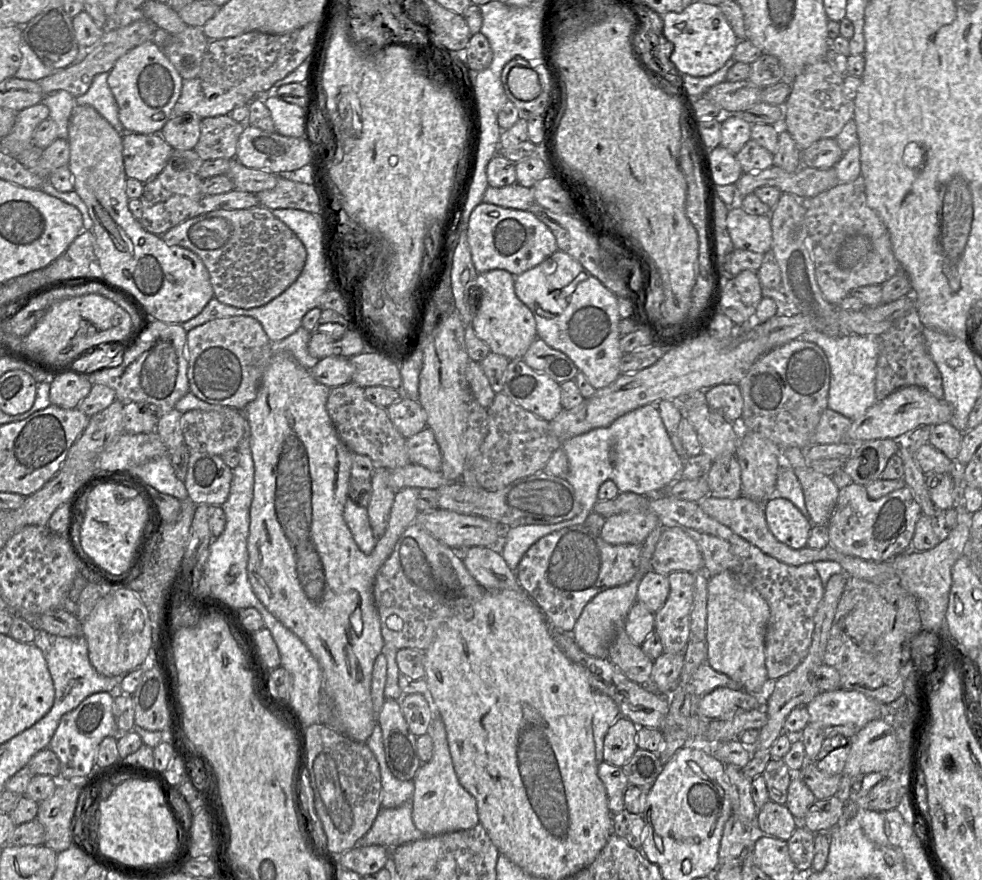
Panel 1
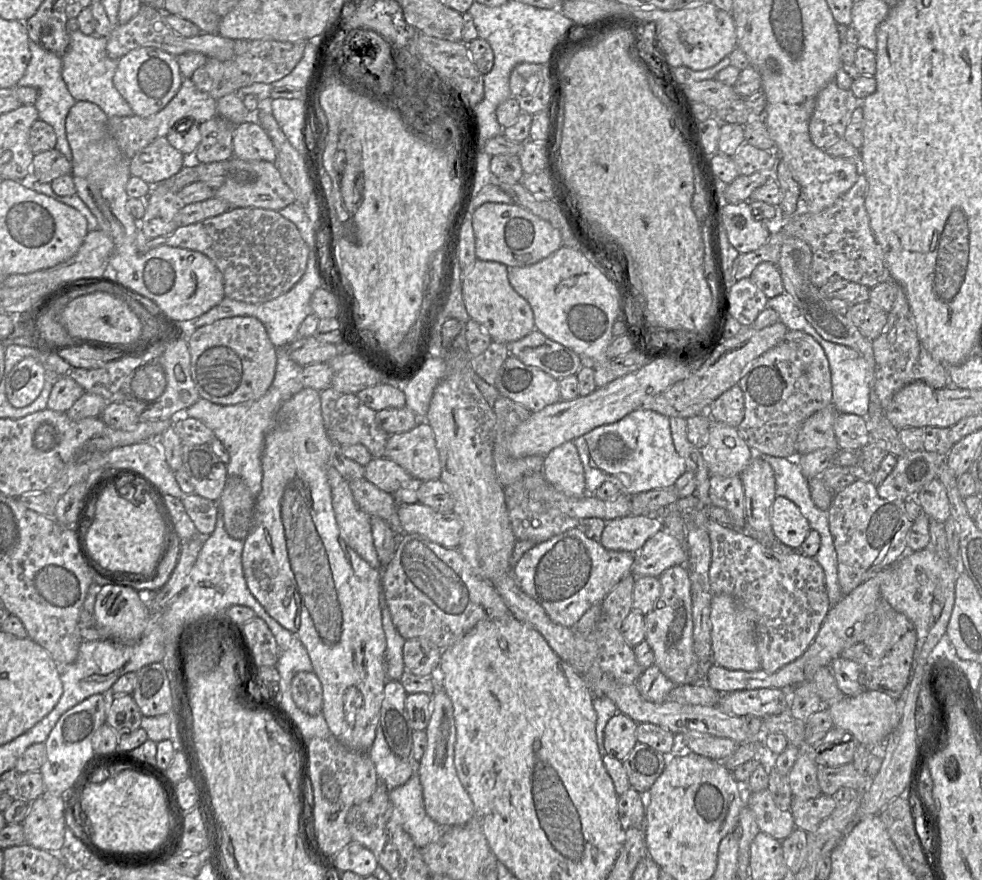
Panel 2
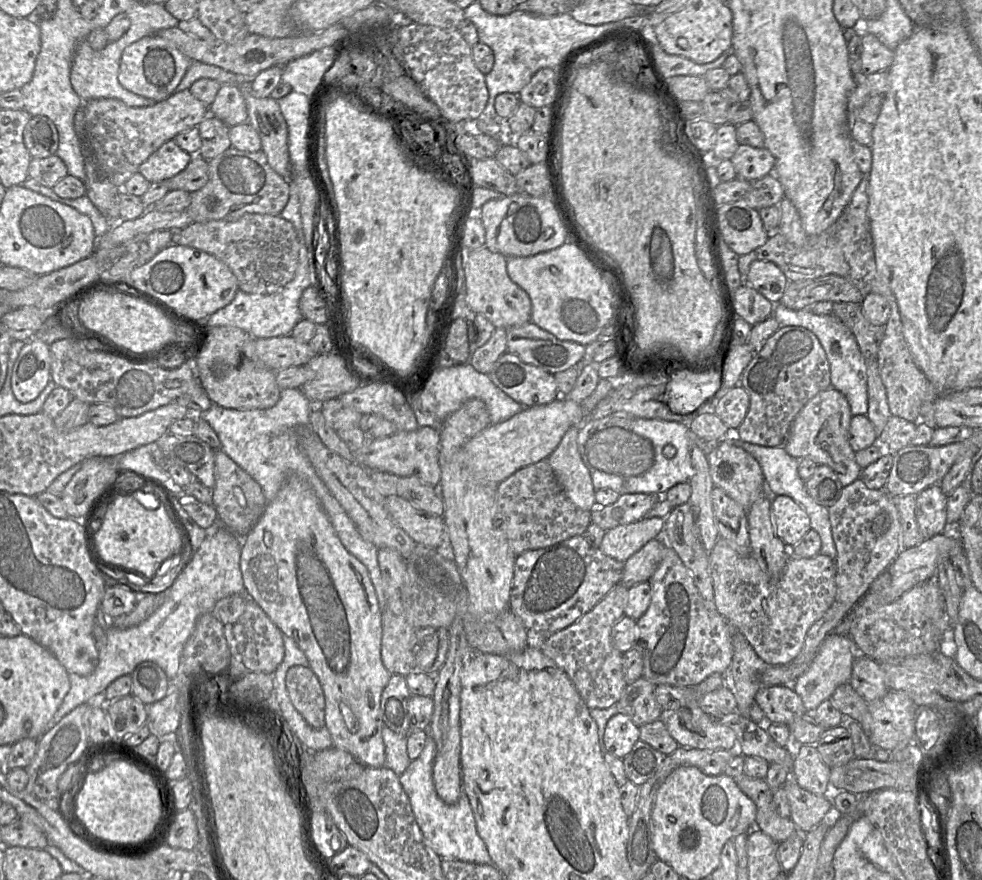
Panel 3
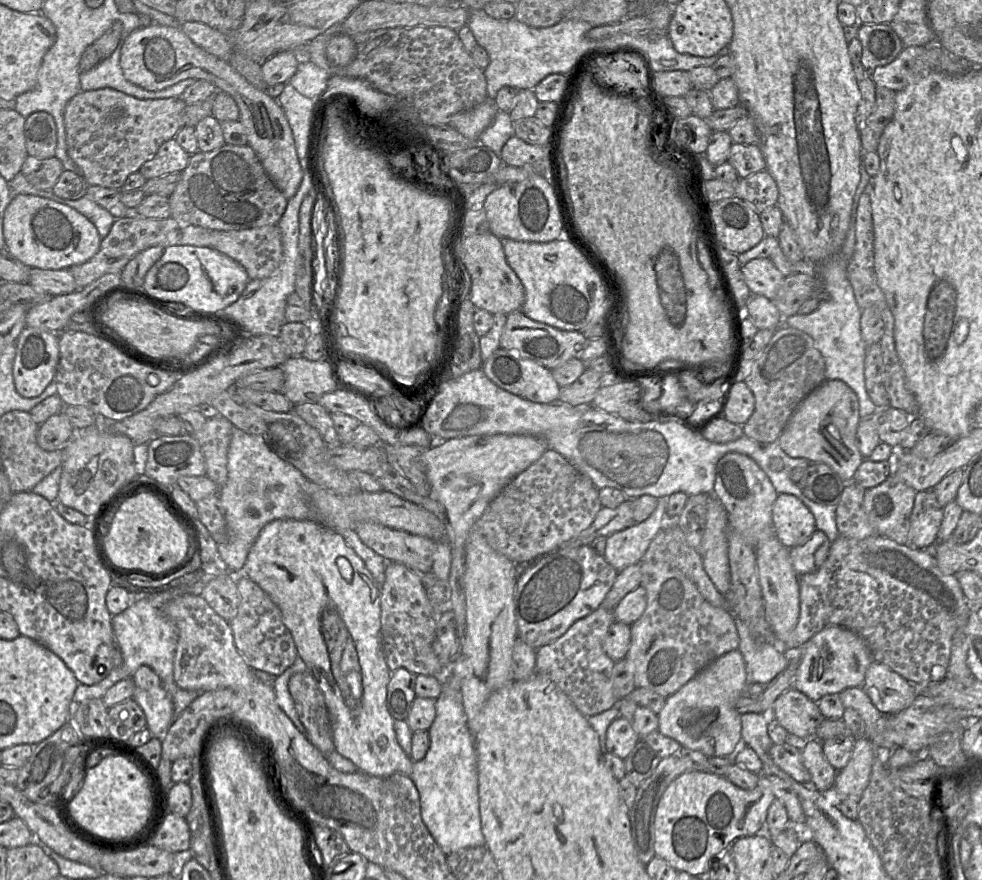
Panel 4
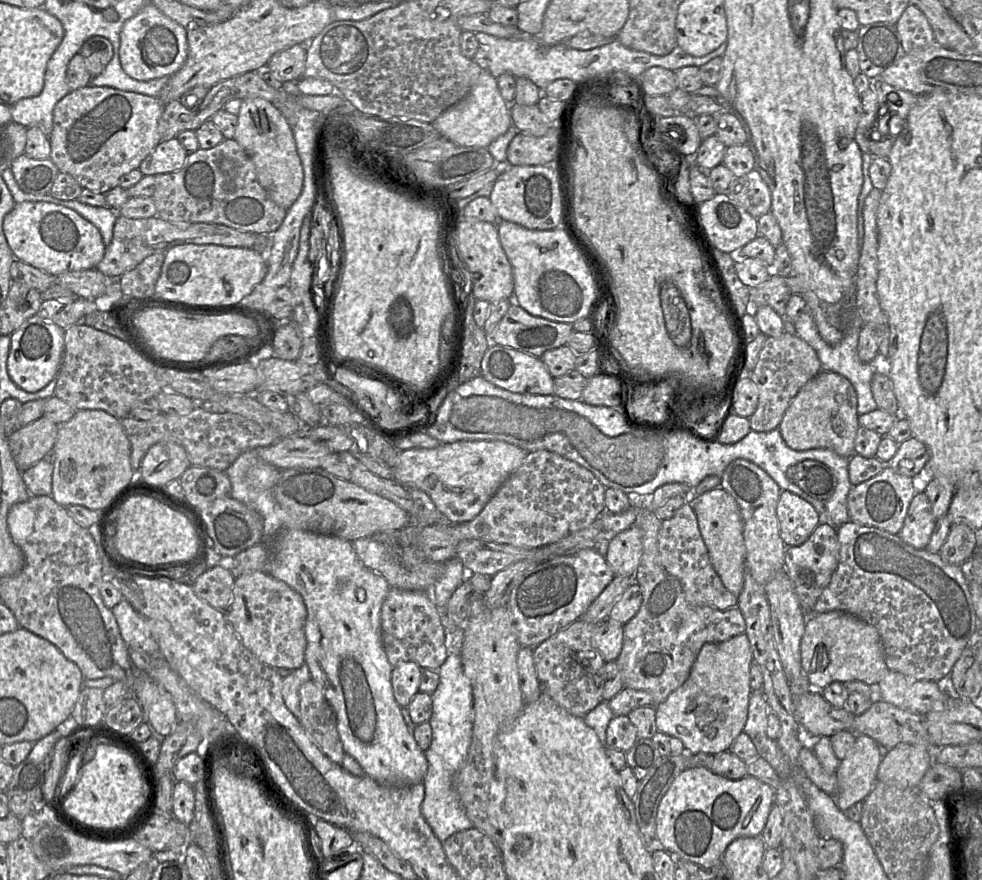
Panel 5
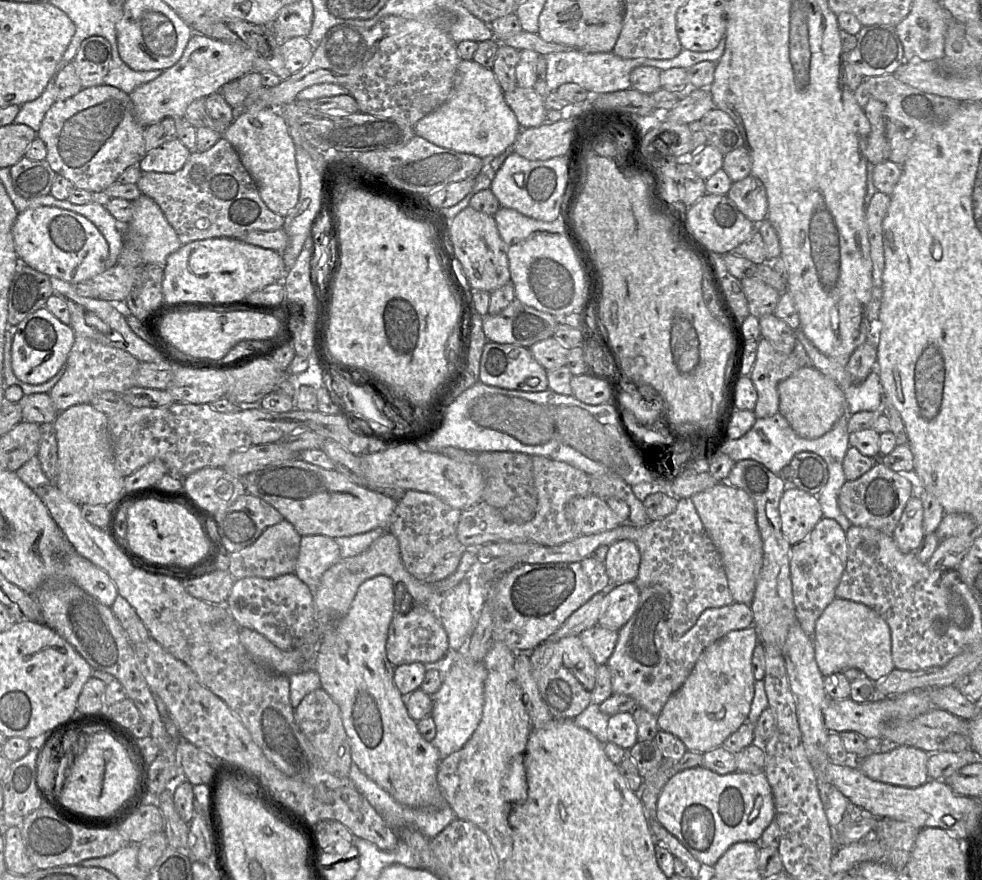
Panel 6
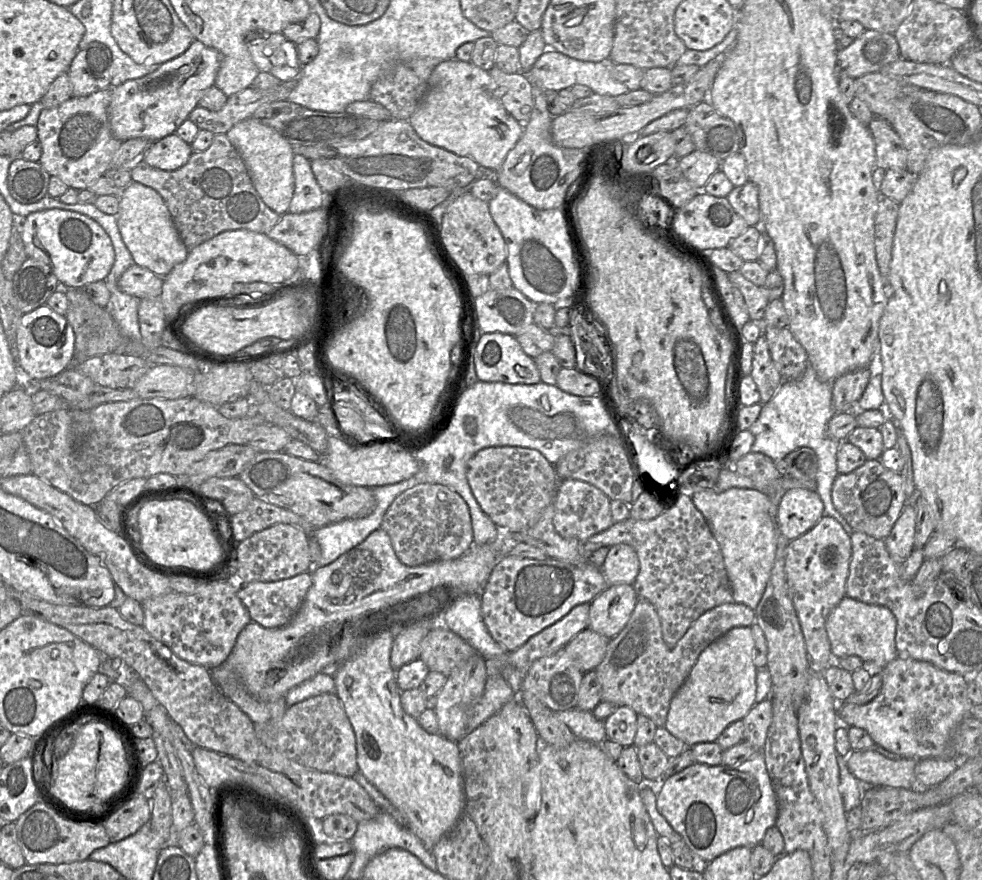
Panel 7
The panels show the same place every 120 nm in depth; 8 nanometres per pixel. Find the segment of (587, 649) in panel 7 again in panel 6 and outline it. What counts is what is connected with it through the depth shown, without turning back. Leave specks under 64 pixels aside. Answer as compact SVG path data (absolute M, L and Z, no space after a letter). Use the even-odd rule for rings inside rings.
M592 626L579 635L597 665L606 664L618 640L618 631L600 626Z

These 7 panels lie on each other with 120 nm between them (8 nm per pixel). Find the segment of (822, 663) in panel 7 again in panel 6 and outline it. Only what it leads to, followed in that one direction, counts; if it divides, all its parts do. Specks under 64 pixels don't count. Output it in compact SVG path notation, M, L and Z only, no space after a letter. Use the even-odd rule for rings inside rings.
M825 517L817 522L806 538L791 546L789 568L795 616L808 637L812 638L817 619L836 598L835 589L843 574L847 554L845 532L837 521Z

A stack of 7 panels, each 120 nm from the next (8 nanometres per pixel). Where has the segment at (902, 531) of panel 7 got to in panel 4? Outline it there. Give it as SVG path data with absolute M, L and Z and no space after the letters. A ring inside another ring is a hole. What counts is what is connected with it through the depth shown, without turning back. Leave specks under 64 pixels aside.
M933 489L917 491L910 517L909 544L918 549L932 549L943 520L943 507Z

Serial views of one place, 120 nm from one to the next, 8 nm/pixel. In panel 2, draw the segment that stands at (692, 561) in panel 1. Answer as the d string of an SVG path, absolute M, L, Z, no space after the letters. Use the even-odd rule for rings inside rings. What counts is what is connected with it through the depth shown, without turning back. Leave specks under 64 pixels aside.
M664 529L650 537L638 552L634 553L631 574L659 577L666 569L675 565L686 565L686 545L679 542Z

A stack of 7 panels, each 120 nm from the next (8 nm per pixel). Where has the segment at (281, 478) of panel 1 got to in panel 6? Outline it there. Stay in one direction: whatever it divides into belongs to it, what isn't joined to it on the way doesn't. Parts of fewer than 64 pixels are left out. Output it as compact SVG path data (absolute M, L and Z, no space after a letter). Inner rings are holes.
M318 534L302 536L296 569L294 573L310 588L310 590L313 593L313 600L314 593L316 592L320 585L322 575L327 569L329 569L332 565L337 563L340 559L341 559L340 548L333 538L326 535ZM377 575L364 581L358 588L347 613L322 634L316 655L316 671L320 676L321 688L338 704L344 729L351 747L352 762L387 791L398 803L411 807L449 805L441 794L437 773L441 762L437 748L426 741L418 730L417 722L407 711L406 697L394 683L394 666L386 655L388 628L395 614L395 592L389 576Z

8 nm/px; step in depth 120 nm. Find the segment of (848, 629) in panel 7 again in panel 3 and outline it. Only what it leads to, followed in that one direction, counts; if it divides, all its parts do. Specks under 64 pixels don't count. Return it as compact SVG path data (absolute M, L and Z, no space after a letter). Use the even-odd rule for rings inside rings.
M833 631L822 641L808 669L792 684L794 691L801 697L807 713L813 713L822 702L830 699L838 686L849 683L853 662L859 655L862 654L848 634Z

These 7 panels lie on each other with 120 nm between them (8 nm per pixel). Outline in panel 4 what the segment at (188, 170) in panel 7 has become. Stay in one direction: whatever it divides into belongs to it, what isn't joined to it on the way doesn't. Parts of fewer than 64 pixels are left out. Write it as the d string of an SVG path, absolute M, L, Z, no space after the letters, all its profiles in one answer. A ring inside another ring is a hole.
M226 143L213 151L198 150L190 155L187 167L181 172L179 183L169 196L172 218L218 231L276 225L285 212L287 200L268 177L260 160L249 145L234 146Z

